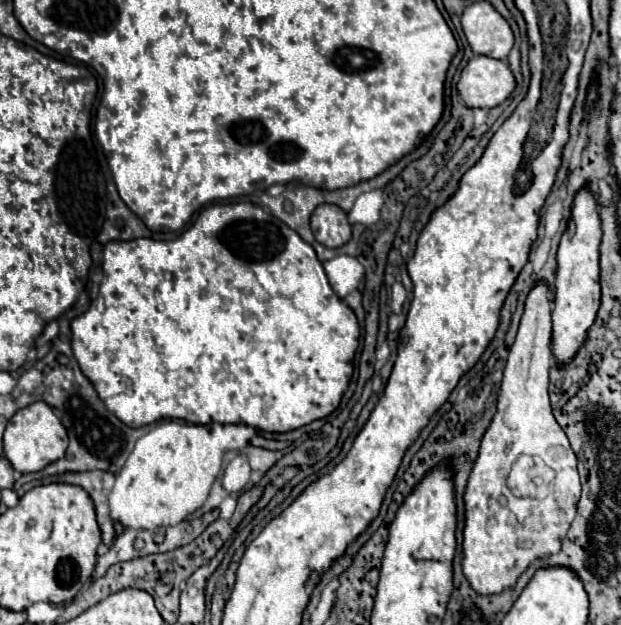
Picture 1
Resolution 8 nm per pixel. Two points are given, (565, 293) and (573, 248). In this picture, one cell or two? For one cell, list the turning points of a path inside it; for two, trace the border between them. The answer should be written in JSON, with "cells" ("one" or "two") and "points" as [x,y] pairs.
{"cells":"one","points":[[564,293]]}

